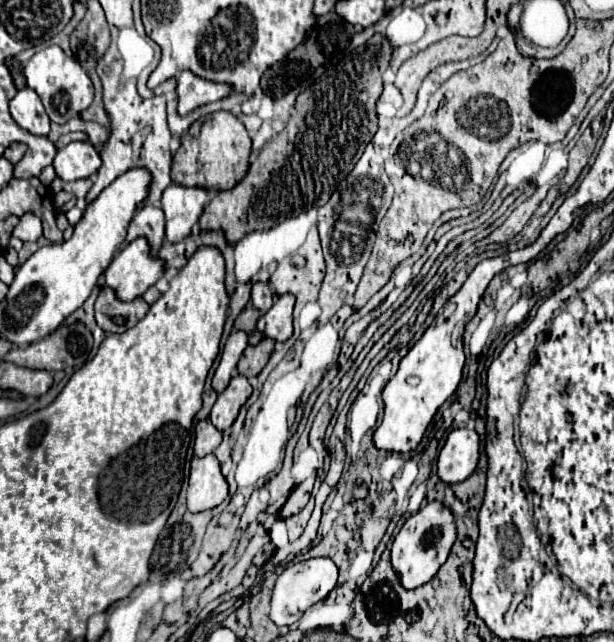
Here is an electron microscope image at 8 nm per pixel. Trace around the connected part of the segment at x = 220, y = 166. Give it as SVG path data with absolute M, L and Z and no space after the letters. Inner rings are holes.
M218 111L194 122L182 138L182 145L172 161L172 183L184 187L204 187L214 191L232 189L250 167L252 141L242 121L228 111Z

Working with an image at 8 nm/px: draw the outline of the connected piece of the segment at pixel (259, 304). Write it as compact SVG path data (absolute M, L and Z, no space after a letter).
M254 283L254 287L252 287L252 305L258 311L266 313L272 307L272 303L274 303L274 293L270 291L270 285L268 283Z

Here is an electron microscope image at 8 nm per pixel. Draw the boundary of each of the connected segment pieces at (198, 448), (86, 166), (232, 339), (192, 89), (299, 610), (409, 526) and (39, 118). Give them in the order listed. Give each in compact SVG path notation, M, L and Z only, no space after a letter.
M208 419L198 421L198 425L196 425L196 445L194 445L194 453L198 457L212 453L220 445L220 441L222 441L222 431L218 431Z
M72 141L56 151L54 169L62 181L92 177L100 169L100 155L88 141Z
M232 331L226 345L224 345L220 365L212 377L212 387L216 393L222 393L226 389L226 385L238 365L238 359L246 347L248 347L248 335L244 331Z
M182 71L176 77L176 81L178 81L178 85L176 85L176 93L178 93L176 111L178 111L180 117L188 115L196 107L218 101L218 99L222 99L230 93L228 85L204 81L204 79L200 79L200 77L196 77L194 73L188 73L188 71Z
M328 557L308 559L308 561L300 561L296 565L288 567L276 579L276 585L274 585L272 611L270 611L272 621L276 625L292 625L292 623L296 623L308 607L322 601L336 587L336 579L338 579L338 569L336 569L334 561L328 559Z
M430 501L426 507L422 507L418 513L410 515L406 523L402 525L400 533L394 539L392 545L392 567L396 569L402 587L416 589L424 583L428 583L438 569L446 563L448 553L452 545L456 543L458 531L456 531L456 519L452 511L442 505L440 501Z
M22 89L18 95L10 101L10 113L14 121L28 129L34 135L48 135L50 131L50 119L42 107L42 101L34 89Z

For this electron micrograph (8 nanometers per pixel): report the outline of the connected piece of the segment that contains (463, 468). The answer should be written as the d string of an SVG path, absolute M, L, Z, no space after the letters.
M454 429L438 455L438 477L444 483L468 479L480 459L480 437L474 429Z

